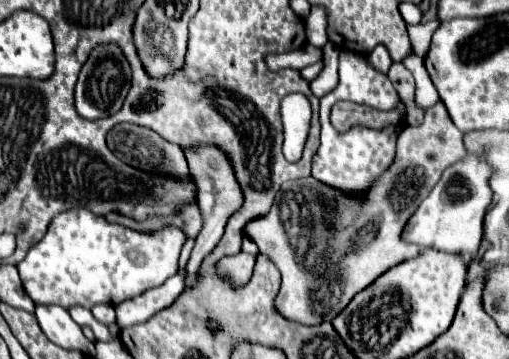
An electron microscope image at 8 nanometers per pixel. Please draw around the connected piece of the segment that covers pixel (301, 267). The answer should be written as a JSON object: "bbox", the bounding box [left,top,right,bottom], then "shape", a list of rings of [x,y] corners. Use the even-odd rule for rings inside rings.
{"bbox":[245,63,467,325],"shape":[[[393,63],[387,75],[405,103],[407,123],[413,127],[405,127],[401,131],[397,139],[395,161],[379,177],[377,185],[369,191],[369,197],[361,201],[345,197],[343,193],[315,181],[313,177],[289,181],[277,193],[271,211],[265,217],[249,221],[245,227],[245,235],[257,243],[259,251],[275,263],[283,277],[281,291],[275,297],[275,309],[279,309],[279,313],[283,313],[283,317],[289,321],[301,325],[333,321],[351,303],[355,293],[371,285],[375,277],[381,277],[387,269],[399,265],[399,261],[419,257],[419,247],[403,243],[401,231],[411,213],[431,193],[433,185],[443,175],[443,169],[463,161],[461,157],[467,153],[463,147],[463,133],[453,125],[441,101],[427,111],[417,105],[415,79],[413,83],[407,79],[411,73],[401,63]],[[311,217],[323,217],[321,221],[329,225],[329,237],[325,239],[323,247],[319,247],[319,229],[315,229],[317,233],[311,235],[311,229],[297,225],[297,219]],[[289,231],[303,231],[305,239],[299,241],[297,235]]]}

